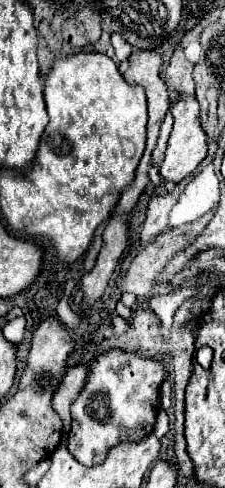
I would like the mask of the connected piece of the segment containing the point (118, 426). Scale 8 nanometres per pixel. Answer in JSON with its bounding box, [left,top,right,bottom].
[67,351,165,467]

